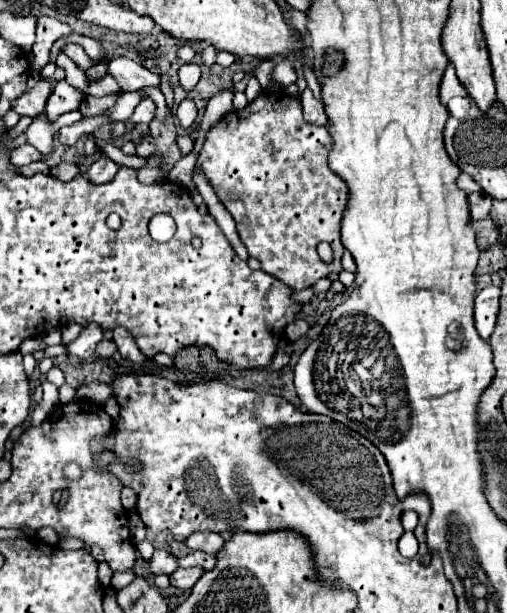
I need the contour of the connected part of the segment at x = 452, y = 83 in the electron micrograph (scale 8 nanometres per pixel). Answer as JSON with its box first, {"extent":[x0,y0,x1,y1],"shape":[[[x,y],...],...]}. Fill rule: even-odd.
{"extent":[439,64,469,106],"shape":[[[449,64],[445,74],[443,74],[443,80],[441,80],[441,88],[439,88],[439,96],[441,96],[441,102],[445,106],[449,106],[449,100],[455,98],[455,96],[461,96],[461,98],[469,98],[465,88],[459,84],[459,78],[455,76],[455,68]]]}

